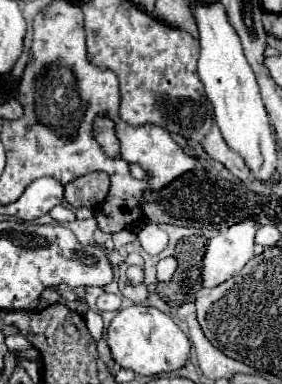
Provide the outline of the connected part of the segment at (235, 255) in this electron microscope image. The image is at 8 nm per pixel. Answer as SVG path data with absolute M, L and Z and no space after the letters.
M248 219L228 227L210 239L204 267L202 267L202 285L216 287L238 273L254 257L254 237L258 231L258 221Z

